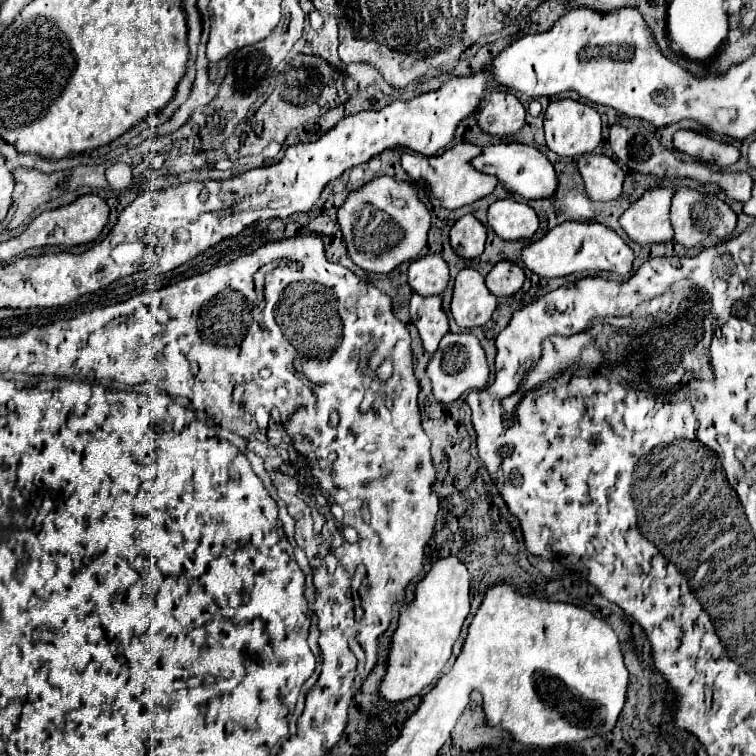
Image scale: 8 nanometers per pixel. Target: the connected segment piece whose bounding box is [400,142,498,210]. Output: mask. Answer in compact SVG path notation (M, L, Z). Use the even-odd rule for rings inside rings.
M462 142L462 144L448 148L444 154L438 154L438 156L432 156L432 158L426 158L426 156L420 156L420 154L404 154L400 158L400 166L410 176L412 182L424 182L428 186L430 196L436 200L436 204L440 208L456 210L456 208L468 206L476 200L488 196L494 190L494 186L498 184L498 180L494 176L482 174L482 172L478 172L470 166L470 160L480 152L482 152L482 148Z

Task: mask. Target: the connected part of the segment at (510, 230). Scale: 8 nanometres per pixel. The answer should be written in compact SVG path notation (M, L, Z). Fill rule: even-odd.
M504 198L490 204L488 224L502 240L530 240L538 230L538 216L526 202Z

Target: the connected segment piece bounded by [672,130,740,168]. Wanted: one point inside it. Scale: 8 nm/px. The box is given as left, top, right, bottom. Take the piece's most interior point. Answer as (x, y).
(690, 143)

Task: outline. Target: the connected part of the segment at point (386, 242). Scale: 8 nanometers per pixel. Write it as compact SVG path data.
M380 176L348 194L346 202L338 210L338 224L350 260L366 272L388 274L402 262L414 260L426 246L430 212L416 198L412 184Z

